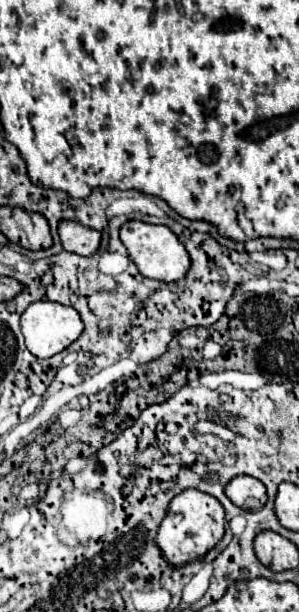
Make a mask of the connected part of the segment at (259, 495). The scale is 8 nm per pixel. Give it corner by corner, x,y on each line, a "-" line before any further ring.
239,475
231,479
225,487
225,493
241,509
261,509
267,503
265,485
249,475

